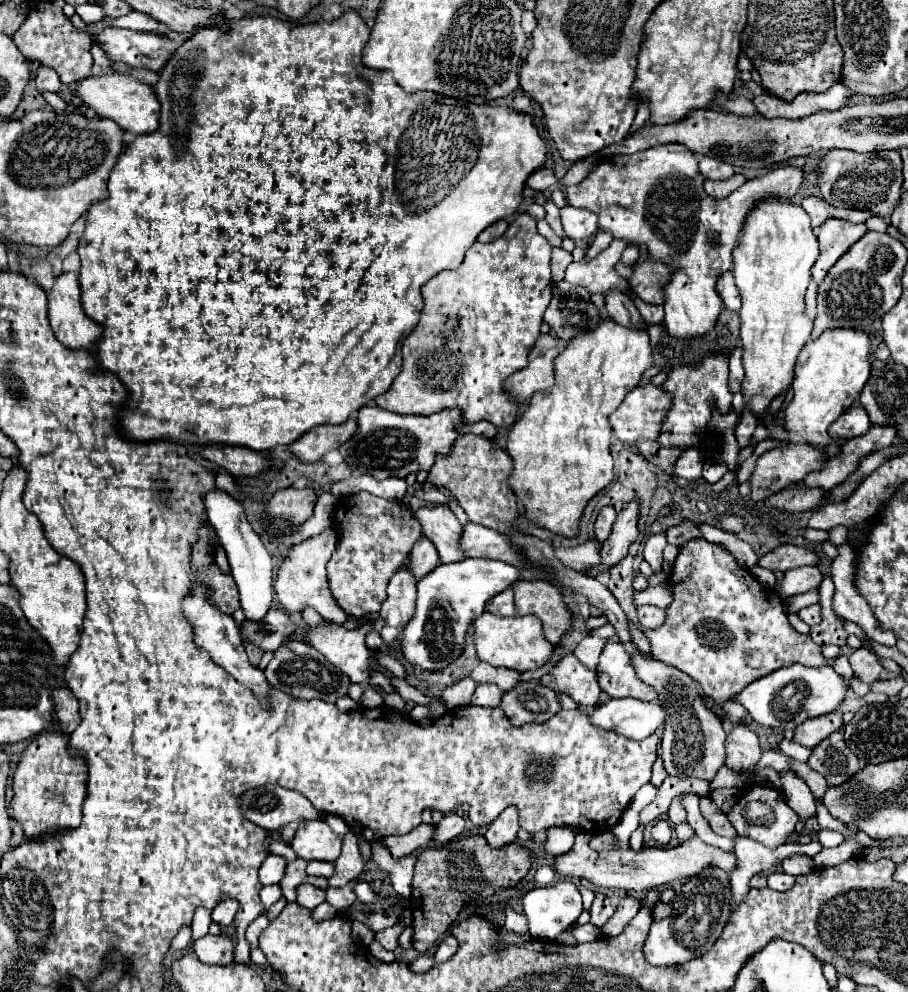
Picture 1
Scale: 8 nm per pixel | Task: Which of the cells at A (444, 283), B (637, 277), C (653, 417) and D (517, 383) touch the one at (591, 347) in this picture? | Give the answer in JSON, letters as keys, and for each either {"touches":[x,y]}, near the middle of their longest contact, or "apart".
{"A":{"touches":[516,418]},"B":"apart","C":{"touches":[617,408]},"D":{"touches":[552,382]}}

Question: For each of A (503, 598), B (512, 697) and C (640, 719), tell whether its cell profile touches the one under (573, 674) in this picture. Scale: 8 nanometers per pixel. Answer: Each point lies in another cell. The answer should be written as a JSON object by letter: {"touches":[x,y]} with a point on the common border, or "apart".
{"A":"apart","B":{"touches":[548,687]},"C":{"touches":[593,708]}}

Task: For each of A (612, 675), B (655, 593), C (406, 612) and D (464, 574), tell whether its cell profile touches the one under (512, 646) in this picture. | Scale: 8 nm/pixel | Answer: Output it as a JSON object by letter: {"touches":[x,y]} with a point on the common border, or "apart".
{"A":"apart","B":"apart","C":"apart","D":{"touches":[477,617]}}

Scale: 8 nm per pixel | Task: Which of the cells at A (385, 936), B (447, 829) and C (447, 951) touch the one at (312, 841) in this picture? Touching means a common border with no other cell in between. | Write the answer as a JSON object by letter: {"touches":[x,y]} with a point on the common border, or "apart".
{"A":"apart","B":"apart","C":"apart"}

